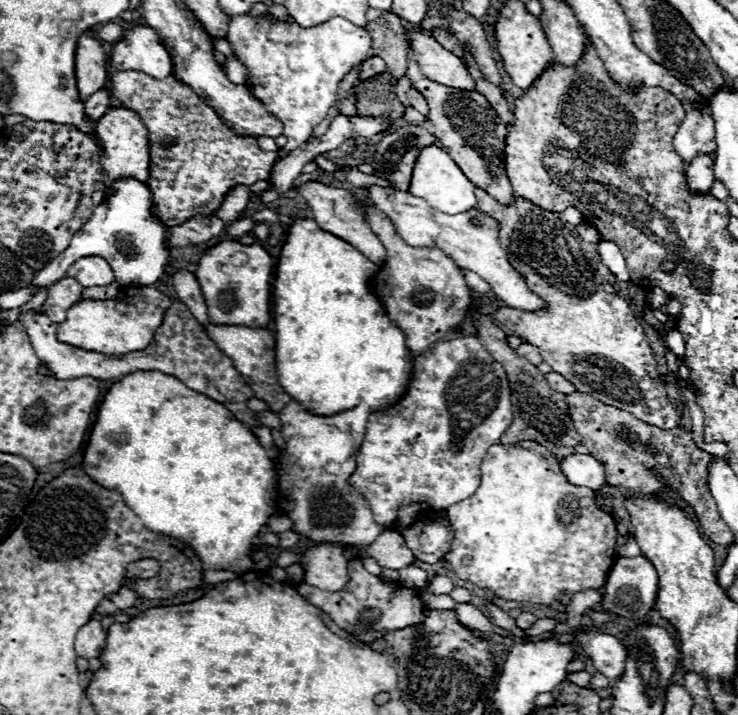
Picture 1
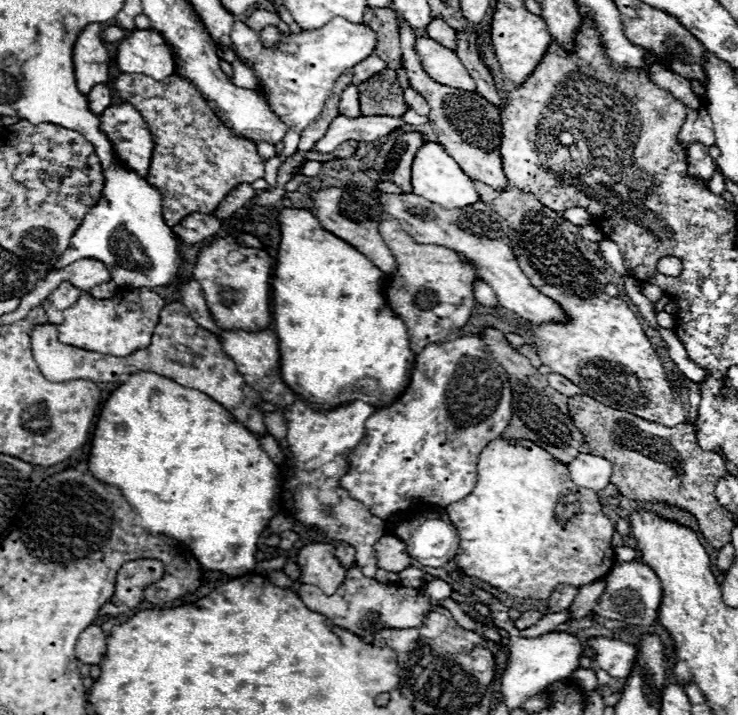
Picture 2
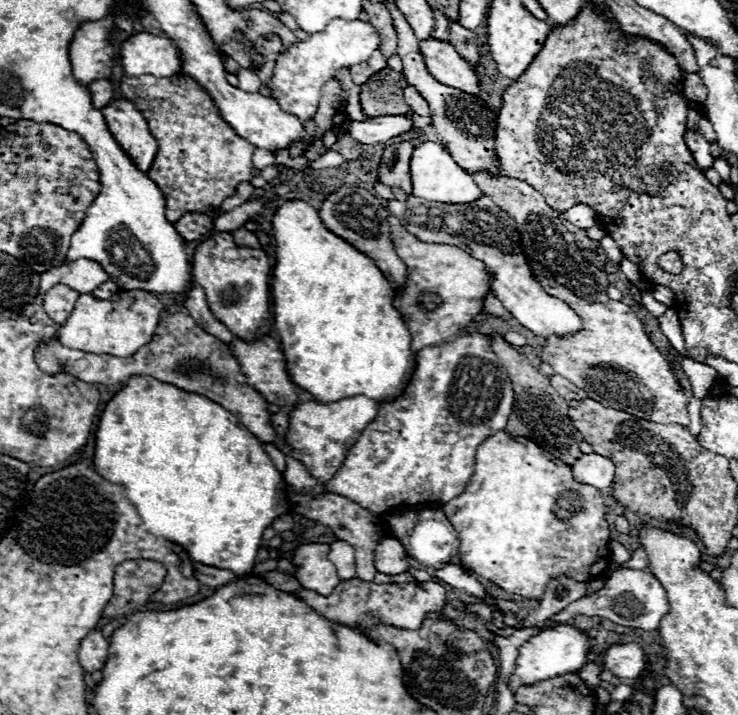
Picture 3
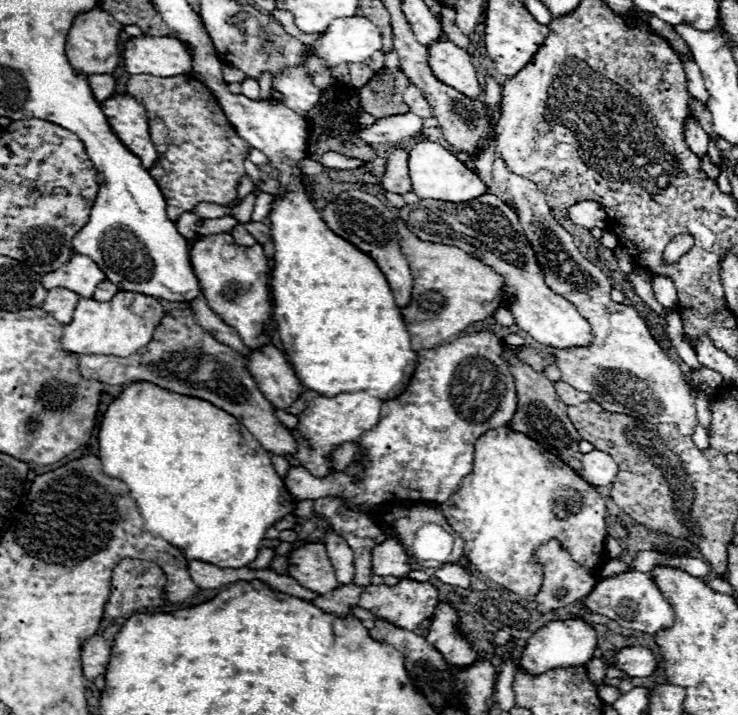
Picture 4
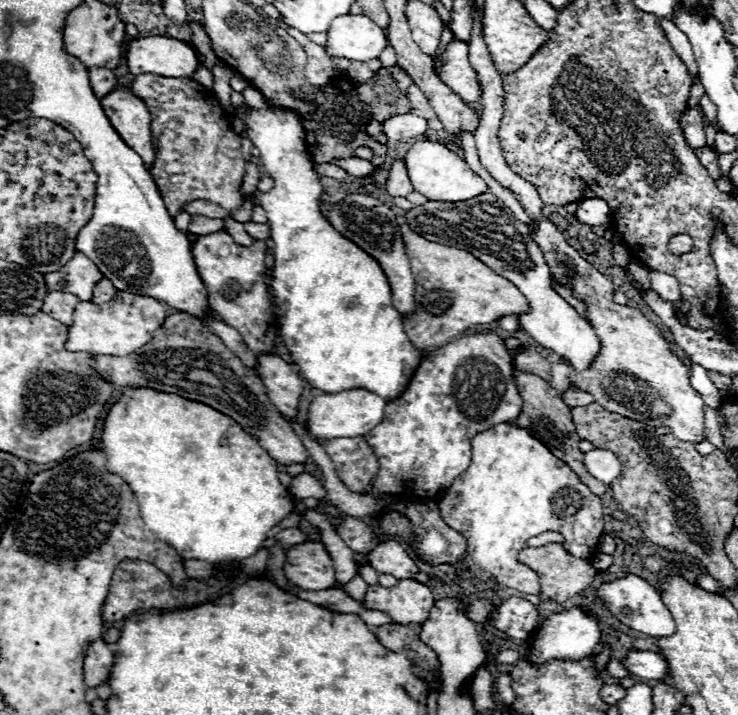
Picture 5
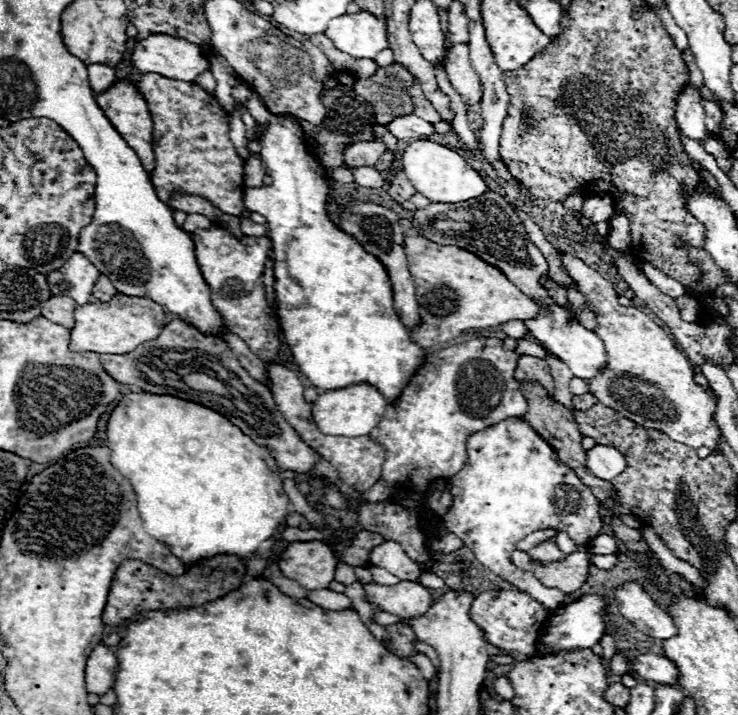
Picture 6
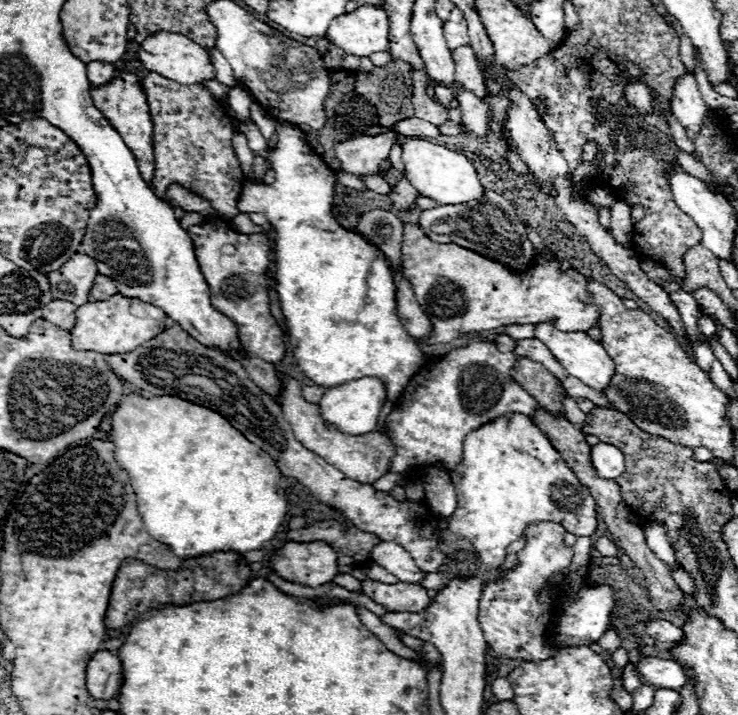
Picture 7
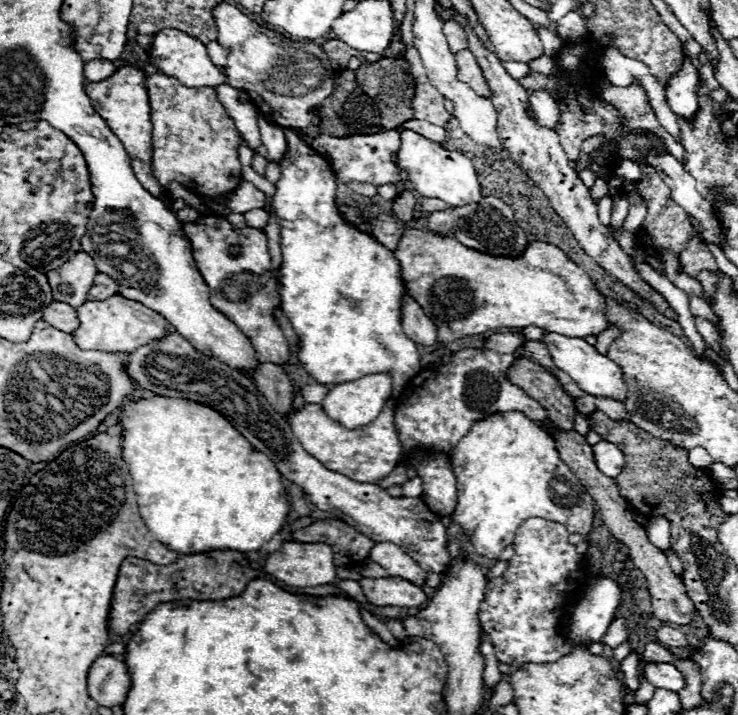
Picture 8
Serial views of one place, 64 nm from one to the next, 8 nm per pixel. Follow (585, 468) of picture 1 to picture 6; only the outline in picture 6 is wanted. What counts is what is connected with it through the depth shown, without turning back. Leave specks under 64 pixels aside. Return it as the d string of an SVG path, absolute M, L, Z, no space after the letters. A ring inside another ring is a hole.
M596 444L586 454L586 466L594 476L598 476L602 480L612 480L624 472L626 460L616 448Z

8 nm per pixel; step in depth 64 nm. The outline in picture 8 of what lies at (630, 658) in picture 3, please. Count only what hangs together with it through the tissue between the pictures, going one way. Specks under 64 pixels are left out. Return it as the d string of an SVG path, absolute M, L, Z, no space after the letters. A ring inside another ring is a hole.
M646 664L646 680L654 686L654 688L664 688L664 690L672 690L672 692L680 692L684 688L684 676L672 666L672 664Z

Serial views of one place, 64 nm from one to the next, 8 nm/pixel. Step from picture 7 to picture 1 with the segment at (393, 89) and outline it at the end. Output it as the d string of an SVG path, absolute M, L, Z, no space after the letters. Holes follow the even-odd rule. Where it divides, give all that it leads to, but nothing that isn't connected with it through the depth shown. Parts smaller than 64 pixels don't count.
M386 70L356 86L356 108L358 116L380 116L380 118L402 118L404 104L396 96L396 78Z

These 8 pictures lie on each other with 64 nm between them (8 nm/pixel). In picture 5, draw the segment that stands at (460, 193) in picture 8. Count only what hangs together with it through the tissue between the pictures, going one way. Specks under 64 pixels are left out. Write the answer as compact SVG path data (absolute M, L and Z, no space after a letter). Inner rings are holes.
M422 140L412 144L412 148L404 156L404 164L414 190L434 202L462 202L488 190L484 180L478 174L474 174L458 154L454 154L452 150L438 142Z

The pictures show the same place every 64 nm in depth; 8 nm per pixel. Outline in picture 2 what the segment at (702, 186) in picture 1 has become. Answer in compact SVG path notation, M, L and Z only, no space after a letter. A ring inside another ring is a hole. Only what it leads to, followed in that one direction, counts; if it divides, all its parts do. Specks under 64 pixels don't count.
M692 142L692 146L688 148L688 158L690 158L690 174L708 182L716 170L716 162L710 158L708 148L700 142Z

